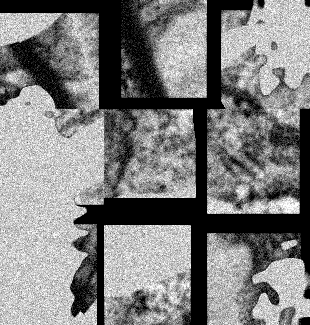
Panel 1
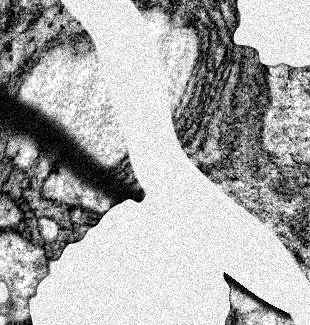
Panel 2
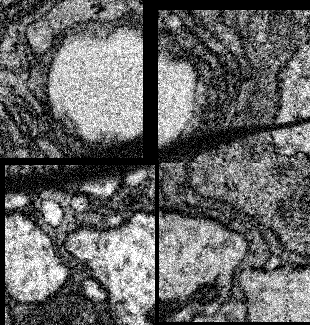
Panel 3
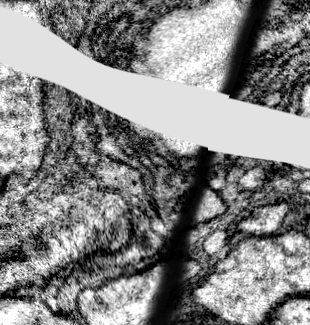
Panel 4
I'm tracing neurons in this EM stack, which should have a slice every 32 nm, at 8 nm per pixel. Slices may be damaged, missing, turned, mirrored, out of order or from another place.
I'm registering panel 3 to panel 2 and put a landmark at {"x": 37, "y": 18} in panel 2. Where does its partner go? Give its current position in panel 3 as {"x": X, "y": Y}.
{"x": 60, "y": 1}

